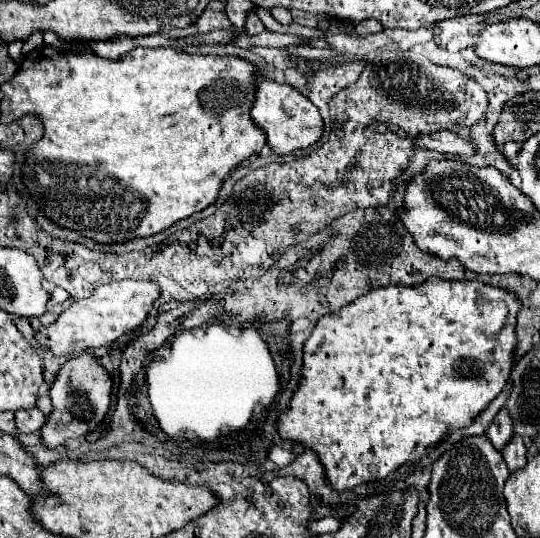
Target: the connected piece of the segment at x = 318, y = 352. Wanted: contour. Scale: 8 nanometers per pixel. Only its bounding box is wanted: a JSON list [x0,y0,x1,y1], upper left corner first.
[276,277,520,491]

